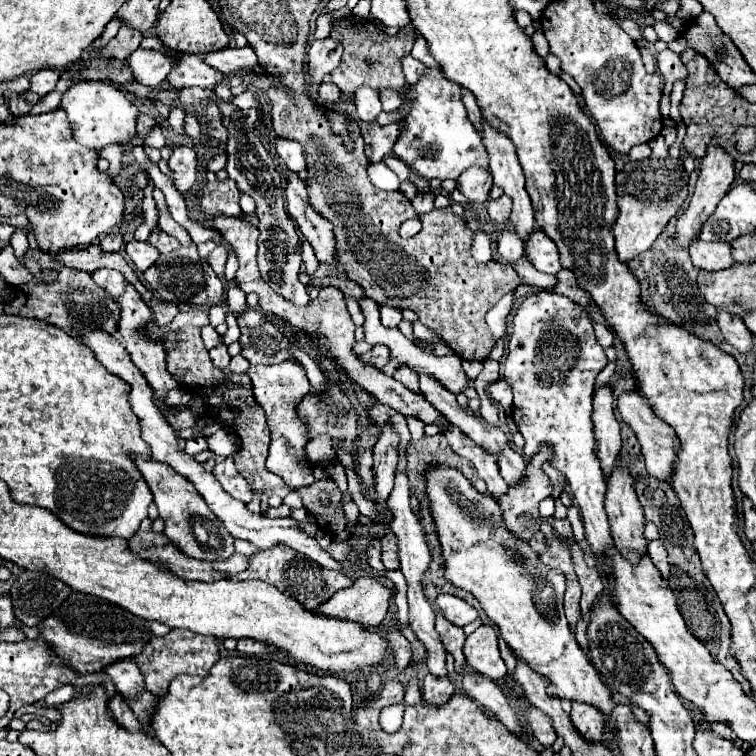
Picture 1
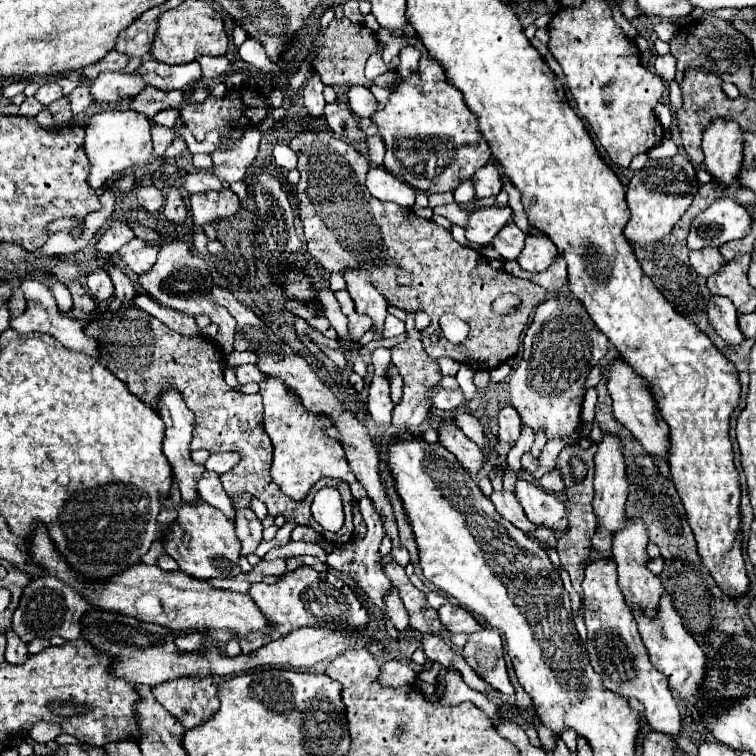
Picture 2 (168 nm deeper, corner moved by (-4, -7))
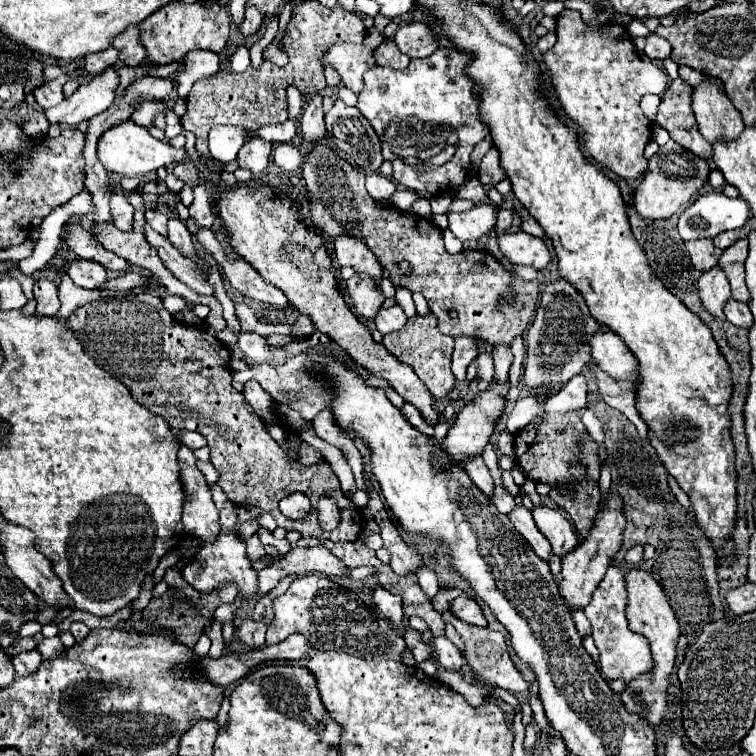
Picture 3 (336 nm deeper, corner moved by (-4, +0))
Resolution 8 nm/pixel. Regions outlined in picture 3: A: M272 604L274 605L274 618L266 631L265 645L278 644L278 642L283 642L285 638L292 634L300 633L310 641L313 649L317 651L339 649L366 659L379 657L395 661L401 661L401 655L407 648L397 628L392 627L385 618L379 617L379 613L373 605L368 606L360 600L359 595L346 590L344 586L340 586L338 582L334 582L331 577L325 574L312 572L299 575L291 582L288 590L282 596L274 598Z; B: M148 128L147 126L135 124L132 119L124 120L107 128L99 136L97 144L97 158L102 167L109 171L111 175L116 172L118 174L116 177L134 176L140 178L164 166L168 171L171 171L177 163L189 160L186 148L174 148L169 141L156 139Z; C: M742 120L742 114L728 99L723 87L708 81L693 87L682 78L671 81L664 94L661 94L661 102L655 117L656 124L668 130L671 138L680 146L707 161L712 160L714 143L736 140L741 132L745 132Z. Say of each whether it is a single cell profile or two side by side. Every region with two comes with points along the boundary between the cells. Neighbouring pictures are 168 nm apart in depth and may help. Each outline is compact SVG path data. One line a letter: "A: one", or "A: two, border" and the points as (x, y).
A: one
B: one
C: two, border (694, 87), (691, 93), (691, 110), (694, 114), (699, 133), (712, 145)

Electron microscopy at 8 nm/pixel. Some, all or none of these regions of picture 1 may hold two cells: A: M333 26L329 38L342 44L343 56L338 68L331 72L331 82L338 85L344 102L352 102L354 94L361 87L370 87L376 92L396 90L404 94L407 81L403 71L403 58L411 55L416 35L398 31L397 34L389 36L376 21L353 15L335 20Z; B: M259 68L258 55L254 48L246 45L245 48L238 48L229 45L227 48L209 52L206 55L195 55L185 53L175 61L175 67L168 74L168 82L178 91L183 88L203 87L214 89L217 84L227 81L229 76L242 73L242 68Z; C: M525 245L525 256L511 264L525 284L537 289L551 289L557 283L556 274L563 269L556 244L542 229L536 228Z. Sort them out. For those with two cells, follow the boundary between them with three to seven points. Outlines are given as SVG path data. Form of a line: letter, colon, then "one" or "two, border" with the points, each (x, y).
A: one
B: two, border (205, 55), (203, 59), (211, 67), (228, 76)
C: two, border (525, 255), (536, 269), (555, 275)

